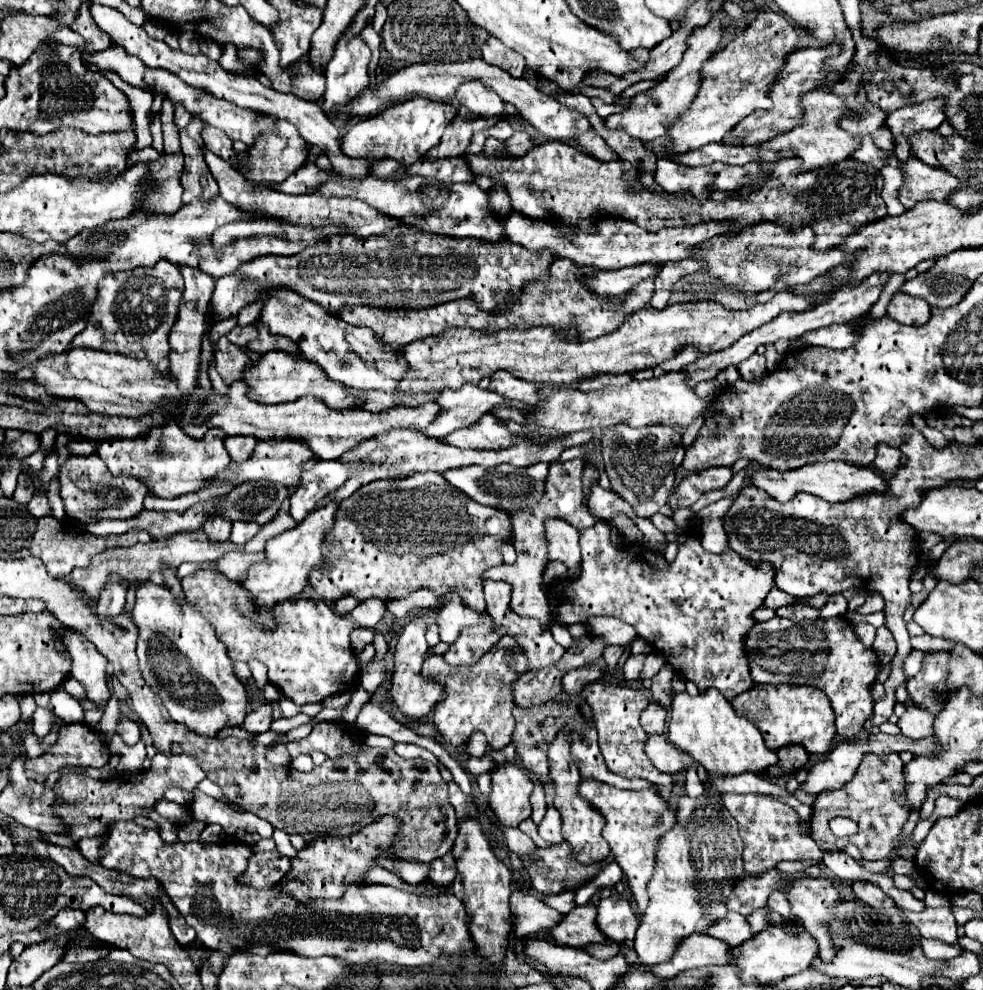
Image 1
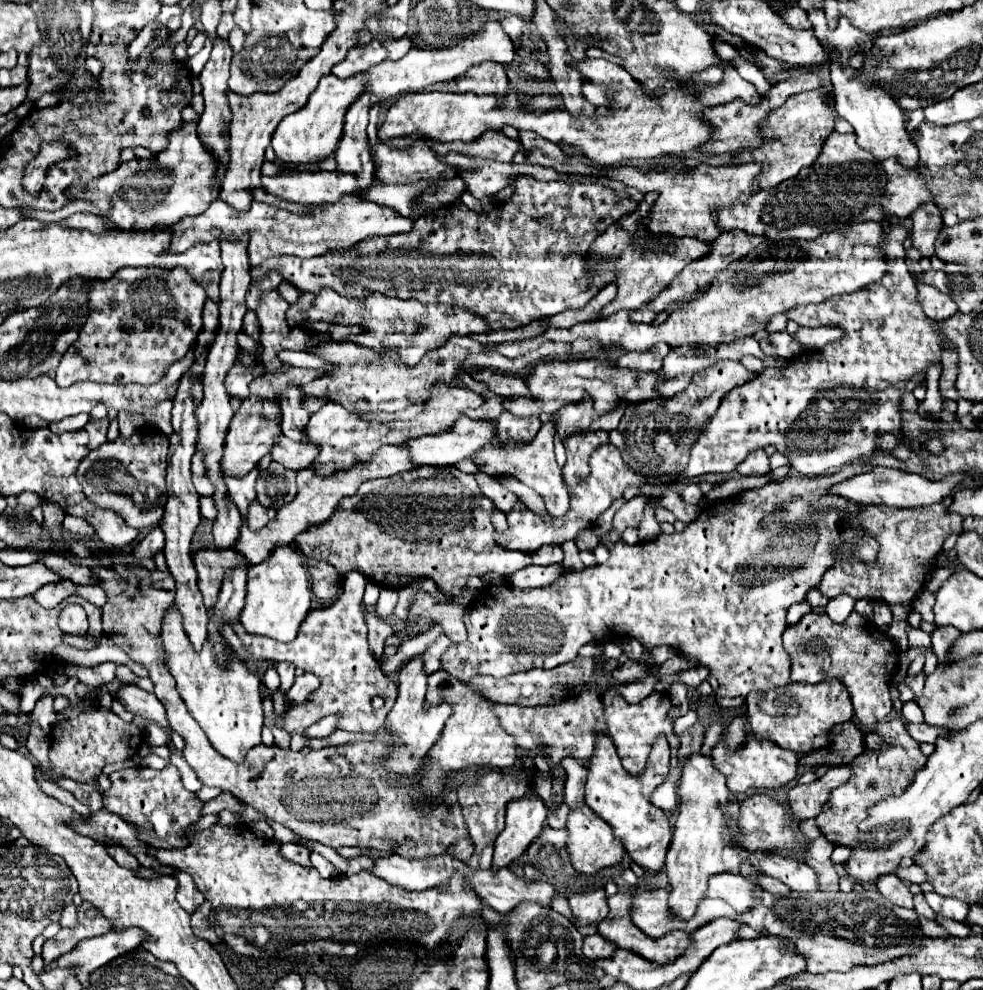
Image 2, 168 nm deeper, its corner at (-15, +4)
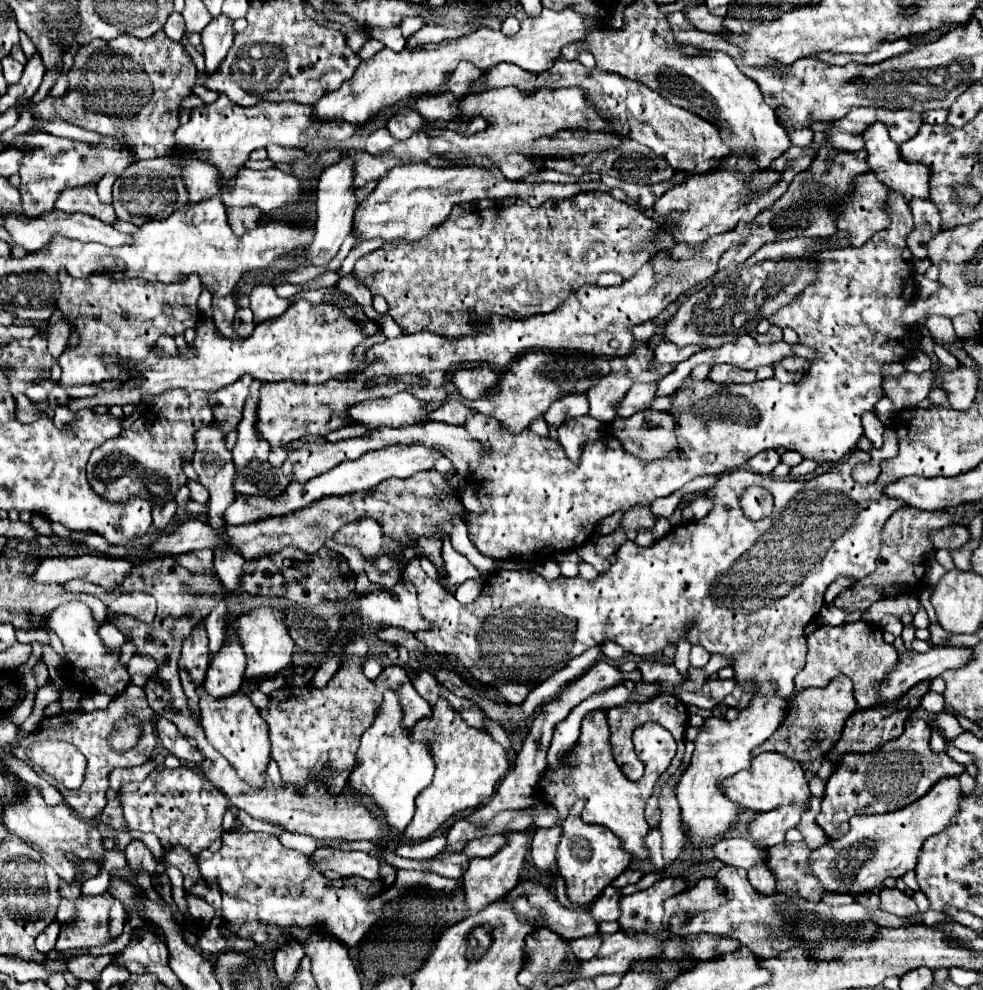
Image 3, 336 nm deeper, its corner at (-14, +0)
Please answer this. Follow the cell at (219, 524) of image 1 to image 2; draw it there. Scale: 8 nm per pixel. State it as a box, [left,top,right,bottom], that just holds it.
[225,471,257,521]

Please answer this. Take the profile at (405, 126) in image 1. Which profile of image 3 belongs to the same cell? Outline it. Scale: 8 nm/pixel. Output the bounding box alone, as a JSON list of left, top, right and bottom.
[386,87,612,159]

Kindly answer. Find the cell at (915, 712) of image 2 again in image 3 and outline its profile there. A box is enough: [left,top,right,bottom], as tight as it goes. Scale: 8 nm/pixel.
[933,714,966,740]

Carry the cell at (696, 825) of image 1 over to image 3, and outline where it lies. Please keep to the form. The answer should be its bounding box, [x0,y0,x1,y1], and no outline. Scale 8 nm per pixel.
[676,681,790,849]

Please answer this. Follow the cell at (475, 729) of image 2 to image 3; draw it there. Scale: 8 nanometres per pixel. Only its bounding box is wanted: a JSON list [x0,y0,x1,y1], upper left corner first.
[404,699,510,843]

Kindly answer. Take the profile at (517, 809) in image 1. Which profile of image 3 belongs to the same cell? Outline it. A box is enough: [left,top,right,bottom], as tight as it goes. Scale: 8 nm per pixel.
[462,831,530,915]

